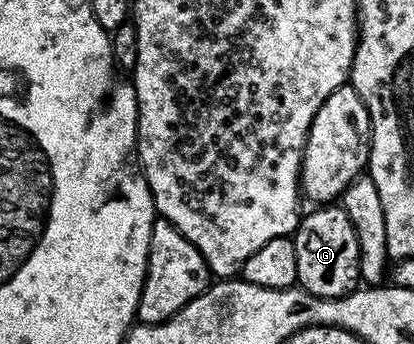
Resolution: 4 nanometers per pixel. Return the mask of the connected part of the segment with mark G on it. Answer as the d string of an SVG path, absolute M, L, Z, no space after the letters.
M322 205L311 215L303 214L292 238L296 249L297 286L325 299L347 295L359 286L360 245L356 241L356 229L352 229L352 221L341 205Z

